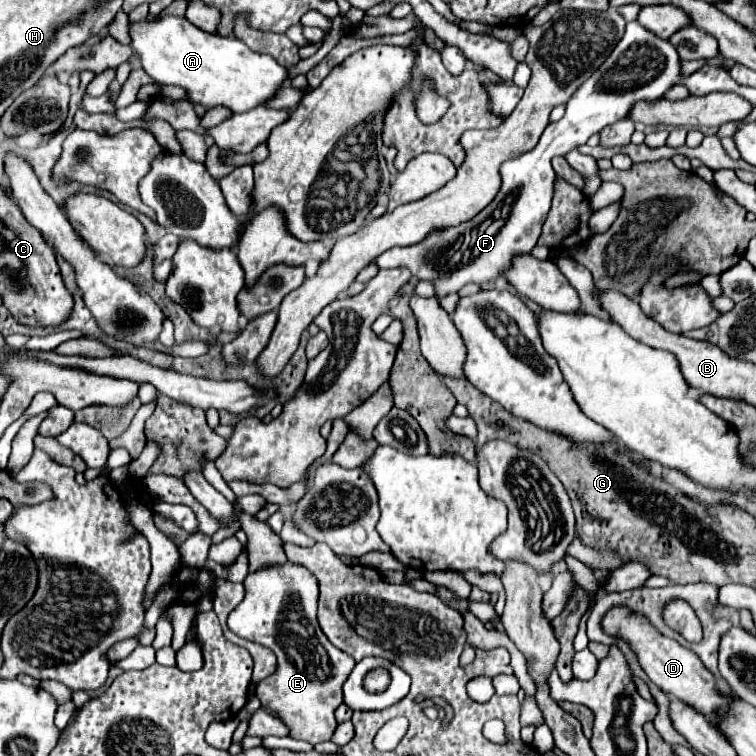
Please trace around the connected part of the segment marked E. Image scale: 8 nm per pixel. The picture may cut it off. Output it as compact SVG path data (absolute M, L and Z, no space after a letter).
M282 563L282 567L264 567L262 571L252 571L244 579L246 597L244 601L228 615L228 627L238 637L244 637L248 641L266 645L274 651L278 657L278 669L262 679L256 685L256 697L260 699L262 707L270 709L286 727L290 727L290 737L308 741L308 743L322 743L328 741L336 729L334 711L342 703L342 685L348 679L350 671L354 669L356 661L346 655L344 651L336 649L326 635L322 633L318 619L316 619L316 607L318 607L318 579L306 571L306 567L298 567L298 563Z

